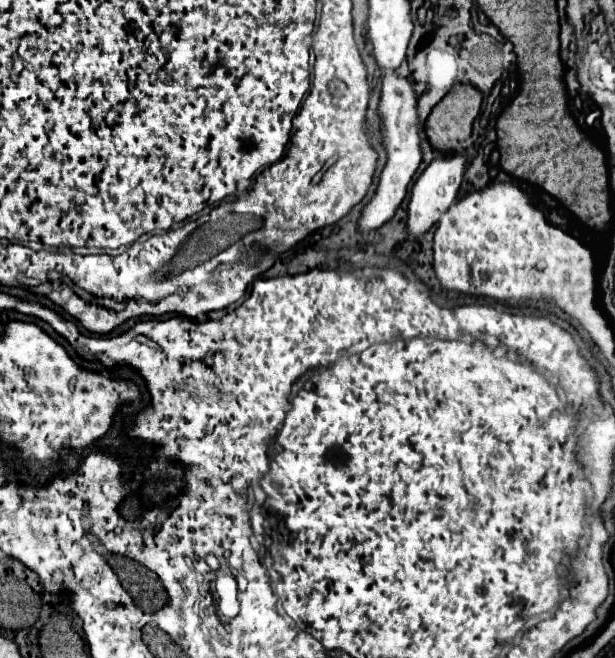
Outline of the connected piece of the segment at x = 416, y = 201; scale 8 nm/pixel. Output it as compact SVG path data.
M455 154L455 156L441 156L423 170L423 174L417 178L411 190L411 202L407 208L407 236L411 240L419 240L441 218L441 214L449 210L449 206L457 198L457 190L461 186L465 168L467 168L467 158Z

